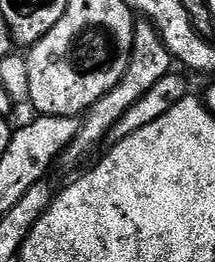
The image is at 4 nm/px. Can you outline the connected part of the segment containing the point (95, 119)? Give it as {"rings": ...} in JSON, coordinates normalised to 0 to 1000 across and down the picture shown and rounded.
{"rings":[[[679,80],[633,84],[619,202],[600,218],[600,263],[581,263],[581,294],[563,294],[563,309],[544,309],[544,324],[526,324],[526,340],[507,340],[507,355],[488,355],[470,385],[451,385],[409,424],[386,427],[358,523],[321,538],[321,553],[274,595],[270,634],[381,641],[391,634],[381,622],[460,557],[484,557],[498,511],[526,492],[526,477],[544,477],[544,462],[563,462],[563,447],[581,447],[581,431],[600,431],[600,416],[619,416],[619,401],[637,401],[637,385],[656,385],[656,370],[674,370],[674,355],[693,355],[693,340],[726,324],[730,309],[800,282],[800,271],[795,206],[786,187],[767,187],[767,164],[721,118],[721,99]]]}

